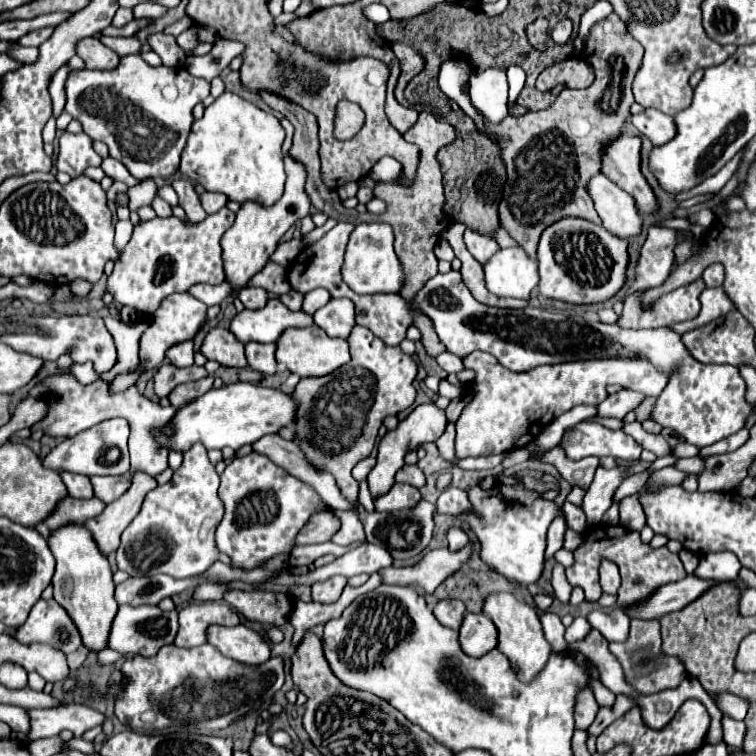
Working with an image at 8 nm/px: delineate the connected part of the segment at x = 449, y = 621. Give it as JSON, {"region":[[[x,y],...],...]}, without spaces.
{"region":[[[443,599],[435,605],[433,613],[441,621],[441,625],[451,627],[451,629],[459,629],[463,615],[465,615],[465,603],[457,601],[457,599]]]}

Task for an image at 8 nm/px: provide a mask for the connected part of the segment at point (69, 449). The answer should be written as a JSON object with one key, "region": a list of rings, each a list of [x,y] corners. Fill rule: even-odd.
{"region":[[[115,417],[115,419],[107,419],[99,425],[93,425],[91,429],[85,429],[83,433],[77,433],[71,439],[61,441],[55,449],[51,449],[45,457],[43,457],[43,467],[53,469],[57,473],[69,471],[69,473],[79,473],[79,475],[121,475],[125,471],[129,471],[129,451],[127,451],[127,439],[129,439],[129,425],[123,417]],[[109,447],[117,447],[121,451],[121,457],[115,463],[105,463],[101,461],[103,453]]]}

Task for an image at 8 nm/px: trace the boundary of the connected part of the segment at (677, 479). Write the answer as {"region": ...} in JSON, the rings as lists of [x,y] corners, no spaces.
{"region":[[[665,467],[665,469],[659,469],[659,471],[655,471],[655,473],[649,477],[647,485],[649,485],[649,487],[681,485],[681,483],[685,481],[685,477],[687,477],[687,475],[689,475],[689,473],[681,473],[681,471],[677,471],[675,467]]]}

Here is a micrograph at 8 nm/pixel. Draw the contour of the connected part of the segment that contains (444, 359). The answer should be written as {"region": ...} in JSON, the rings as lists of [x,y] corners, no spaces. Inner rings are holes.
{"region":[[[443,351],[441,355],[435,357],[437,363],[447,371],[447,373],[459,373],[463,369],[463,363],[461,359],[455,355],[455,353],[449,353],[449,351]]]}

